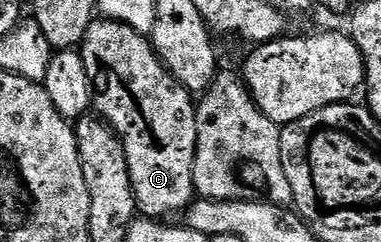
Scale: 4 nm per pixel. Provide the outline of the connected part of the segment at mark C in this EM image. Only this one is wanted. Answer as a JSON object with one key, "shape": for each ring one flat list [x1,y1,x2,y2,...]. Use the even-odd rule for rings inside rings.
{"shape":[[95,20,87,28,79,53,83,64,87,64,87,76,93,85,92,109,121,137,138,211,149,220,169,220,172,214,189,210,195,201,197,107,194,95,165,67,152,41,122,22]]}

